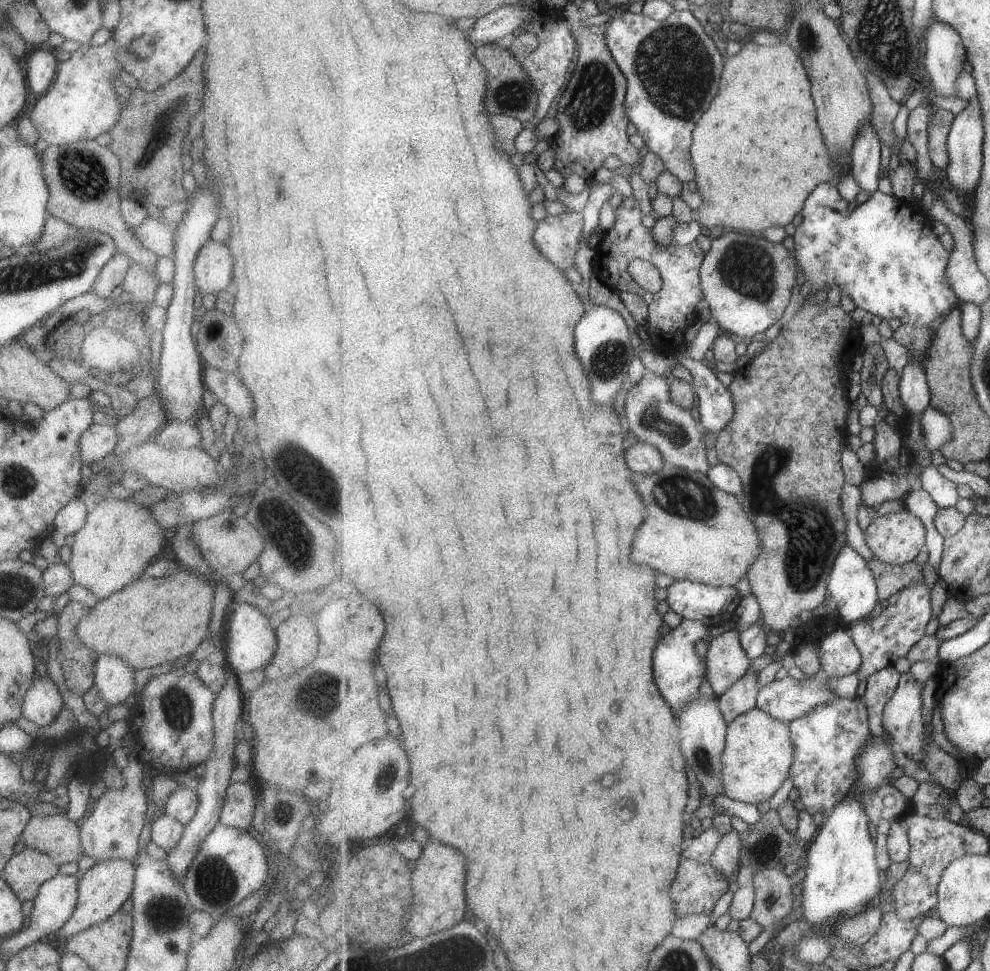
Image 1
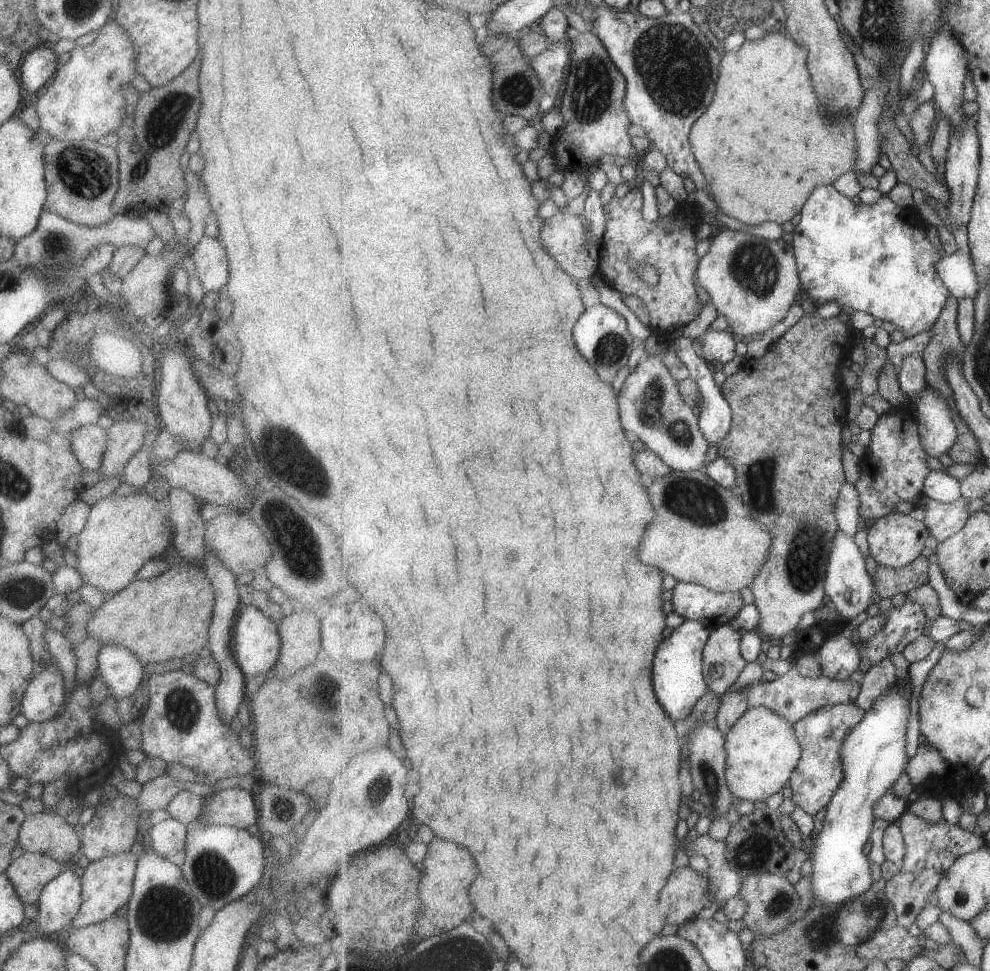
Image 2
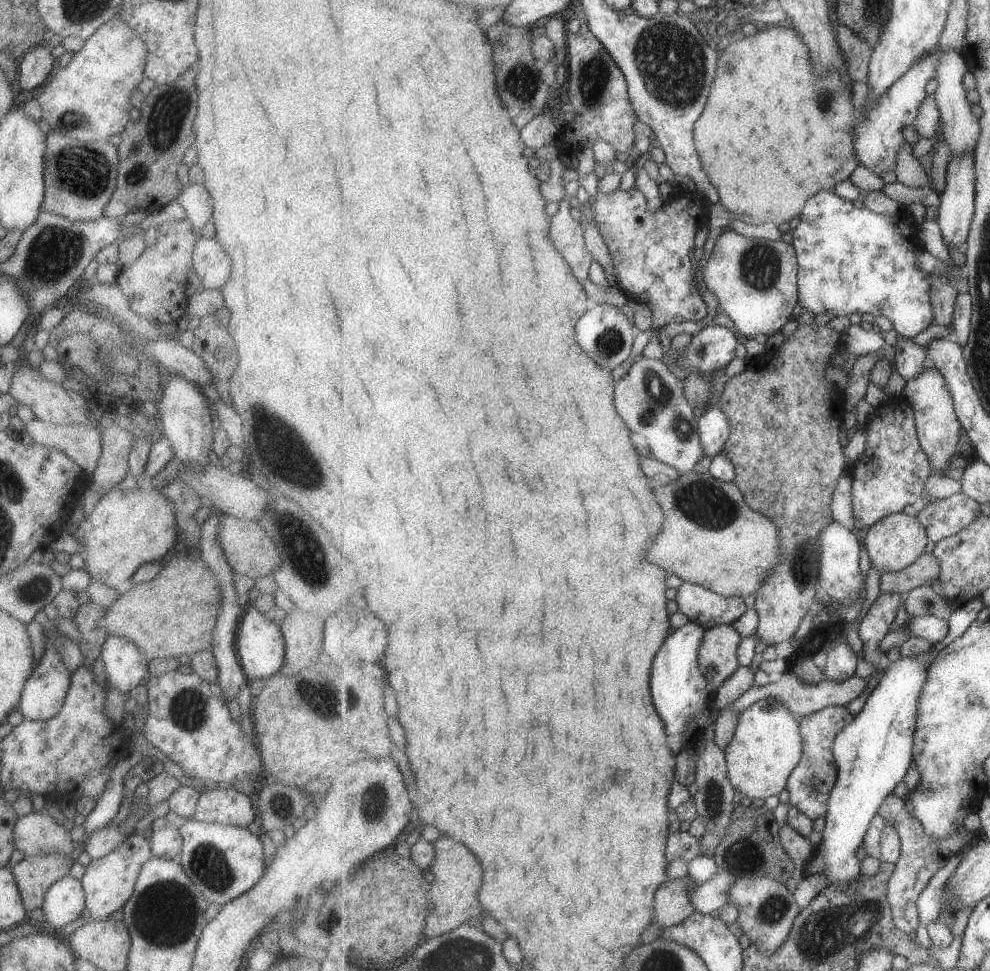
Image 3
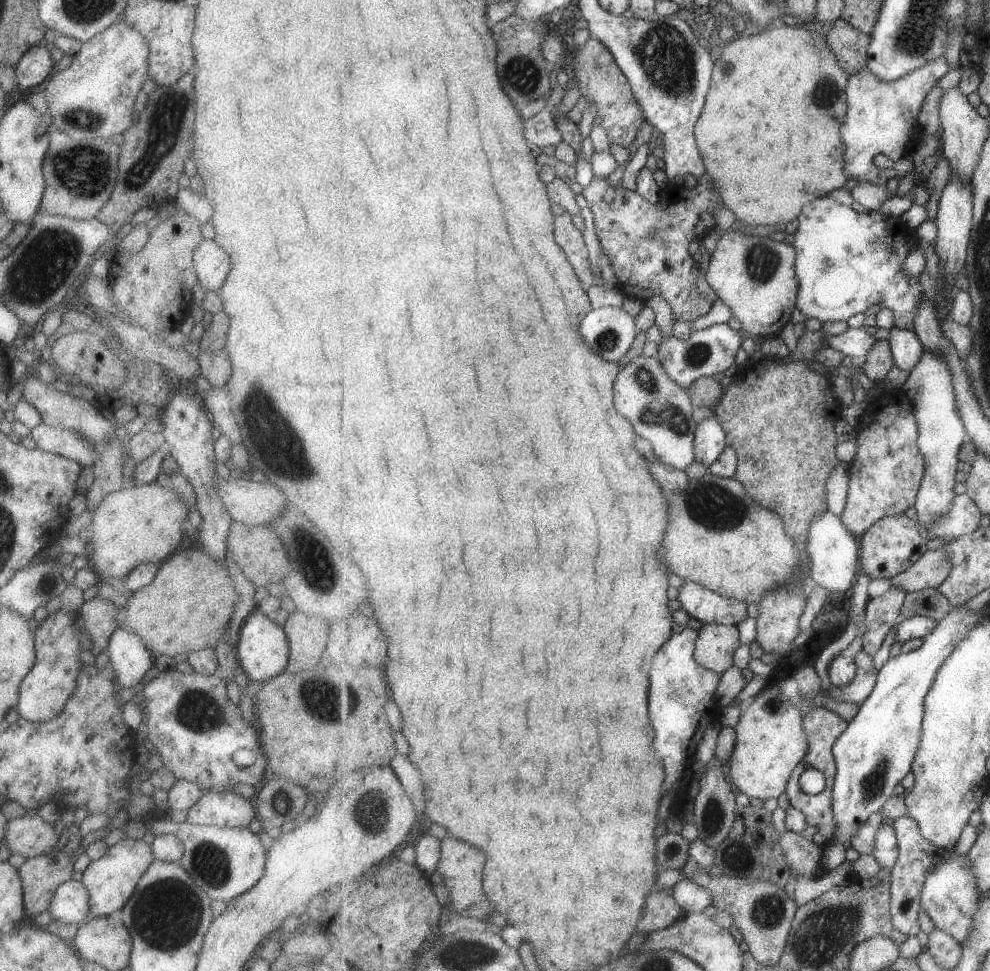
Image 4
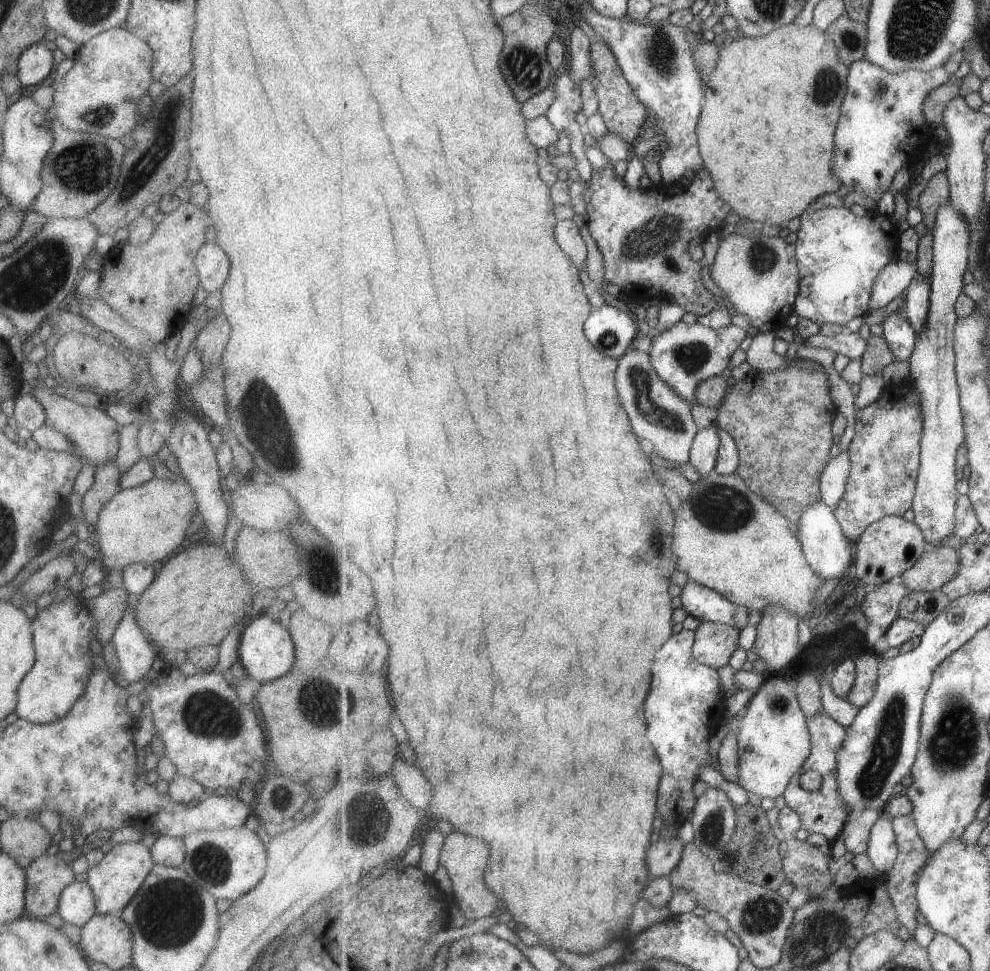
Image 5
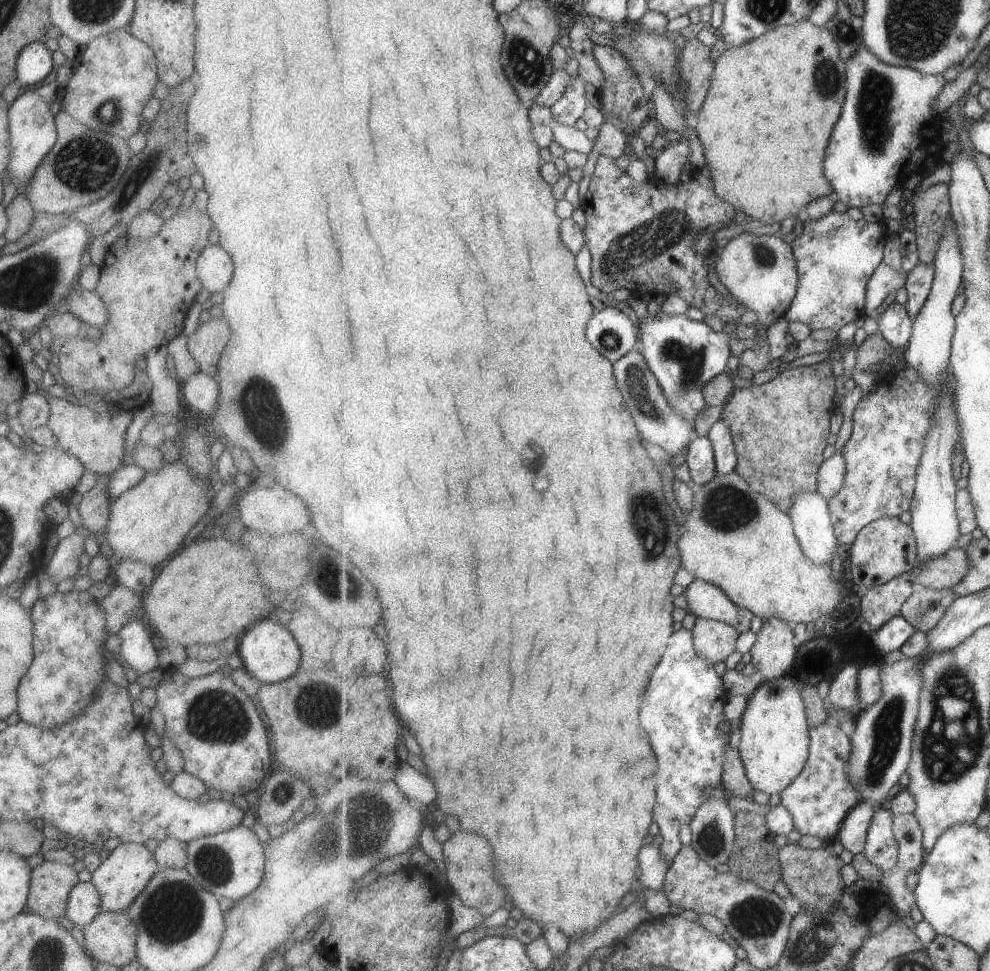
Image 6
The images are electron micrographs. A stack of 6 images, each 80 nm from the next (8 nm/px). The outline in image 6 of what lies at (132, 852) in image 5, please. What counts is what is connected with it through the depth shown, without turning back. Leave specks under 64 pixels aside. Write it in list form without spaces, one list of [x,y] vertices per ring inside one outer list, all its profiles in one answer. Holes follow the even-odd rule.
[[[119,843],[91,873],[90,882],[99,894],[100,911],[125,912],[131,906],[131,902],[139,896],[139,892],[147,886],[157,868],[153,854],[144,845]]]

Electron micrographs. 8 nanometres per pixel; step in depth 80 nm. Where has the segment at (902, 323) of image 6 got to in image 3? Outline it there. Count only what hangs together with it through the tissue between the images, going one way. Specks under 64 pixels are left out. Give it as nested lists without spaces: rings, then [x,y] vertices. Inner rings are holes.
[[[900,335],[892,347],[896,370],[906,381],[919,376],[928,365],[928,354],[915,339]]]

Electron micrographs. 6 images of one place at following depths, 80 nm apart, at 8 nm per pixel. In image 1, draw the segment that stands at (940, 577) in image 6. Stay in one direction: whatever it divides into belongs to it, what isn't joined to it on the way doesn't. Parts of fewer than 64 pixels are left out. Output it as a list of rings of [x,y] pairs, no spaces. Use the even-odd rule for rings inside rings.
[[[875,556],[869,566],[877,577],[881,602],[908,586],[923,582],[923,565],[917,562],[890,565]]]

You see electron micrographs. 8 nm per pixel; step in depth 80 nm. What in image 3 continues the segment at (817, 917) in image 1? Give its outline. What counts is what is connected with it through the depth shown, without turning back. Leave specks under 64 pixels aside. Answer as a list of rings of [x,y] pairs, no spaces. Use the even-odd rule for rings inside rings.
[[[931,651],[923,653],[923,656],[920,657],[903,657],[900,656],[896,661],[893,661],[887,668],[886,671],[882,674],[882,677],[879,679],[879,682],[876,684],[876,687],[872,690],[870,697],[868,698],[865,708],[855,716],[855,720],[848,724],[837,736],[834,742],[834,755],[836,758],[836,763],[838,764],[838,779],[836,780],[835,786],[830,794],[829,810],[826,814],[826,825],[823,830],[823,839],[818,847],[818,852],[825,857],[826,868],[821,872],[822,875],[825,875],[828,878],[829,887],[846,887],[846,884],[852,883],[857,879],[860,880],[861,877],[861,860],[857,858],[857,850],[859,846],[863,846],[864,840],[866,839],[867,831],[869,830],[872,820],[875,818],[875,815],[878,814],[879,809],[882,807],[882,804],[885,802],[885,799],[894,792],[894,790],[903,782],[903,778],[907,776],[907,770],[909,766],[914,763],[914,738],[917,732],[917,722],[918,716],[920,713],[920,697],[922,692],[926,688],[928,681],[928,674],[930,672],[931,666],[933,666],[933,659],[936,658],[936,654]]]

